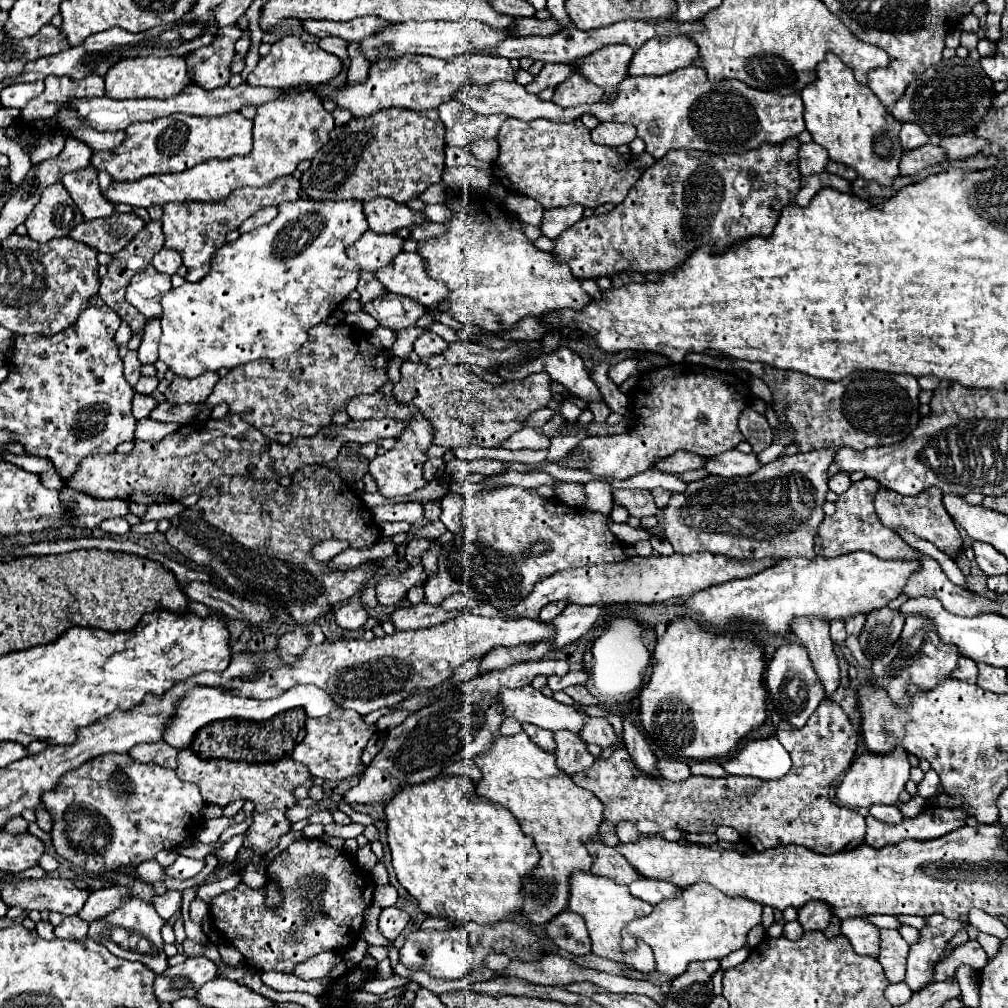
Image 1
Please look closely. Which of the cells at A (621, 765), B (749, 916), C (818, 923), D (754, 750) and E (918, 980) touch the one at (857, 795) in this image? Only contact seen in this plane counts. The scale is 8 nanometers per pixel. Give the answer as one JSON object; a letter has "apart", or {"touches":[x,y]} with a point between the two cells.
{"A":{"touches":[851,763]},"B":"apart","C":"apart","D":"apart","E":"apart"}

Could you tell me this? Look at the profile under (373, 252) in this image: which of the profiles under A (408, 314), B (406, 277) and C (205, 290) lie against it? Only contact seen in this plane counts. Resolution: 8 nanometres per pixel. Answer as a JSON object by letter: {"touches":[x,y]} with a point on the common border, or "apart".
{"A":"apart","B":{"touches":[388,262]},"C":{"touches":[350,246]}}

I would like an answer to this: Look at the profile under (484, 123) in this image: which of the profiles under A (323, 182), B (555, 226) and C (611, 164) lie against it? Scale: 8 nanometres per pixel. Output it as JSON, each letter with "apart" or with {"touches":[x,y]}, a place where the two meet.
{"A":{"touches":[443,124]},"B":"apart","C":{"touches":[500,128]}}

